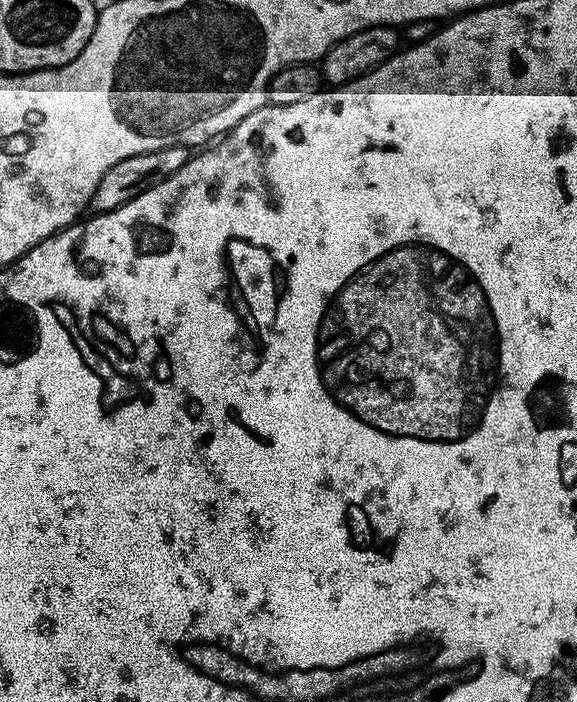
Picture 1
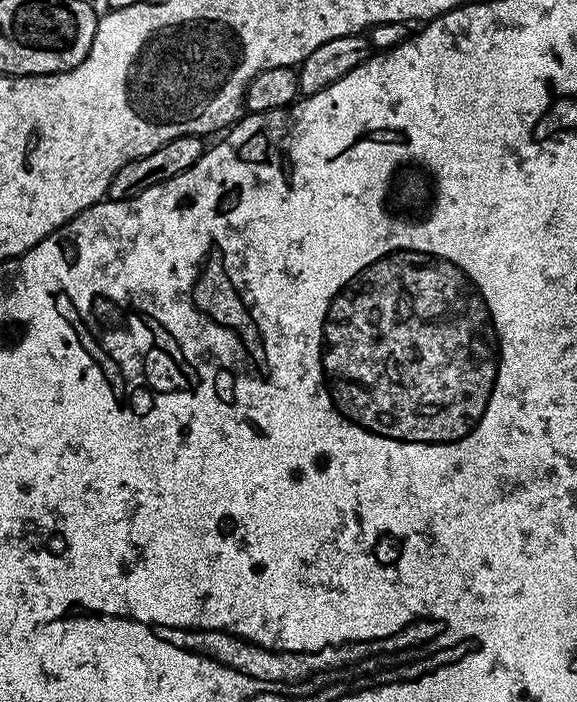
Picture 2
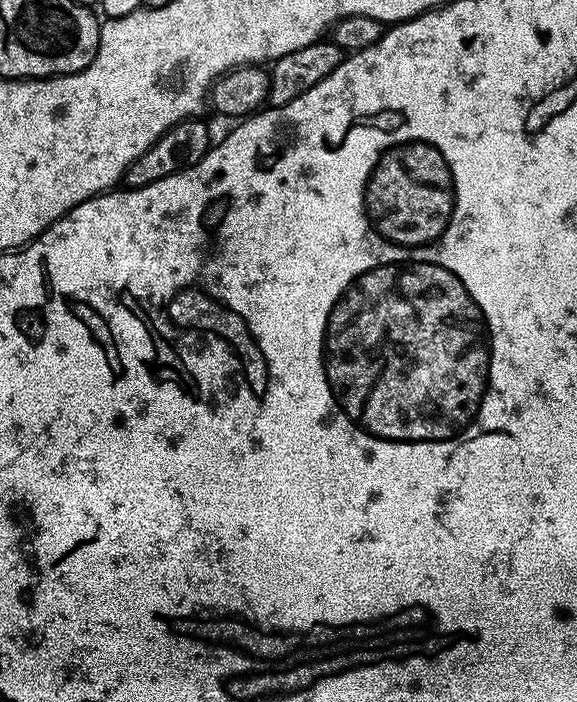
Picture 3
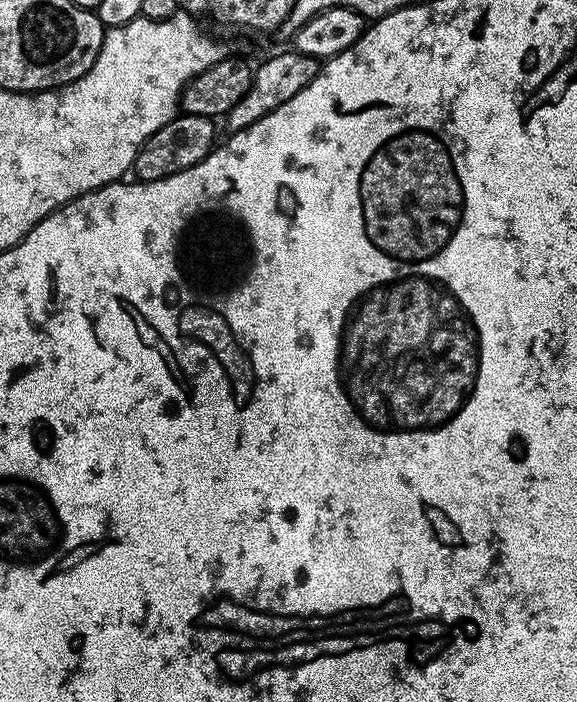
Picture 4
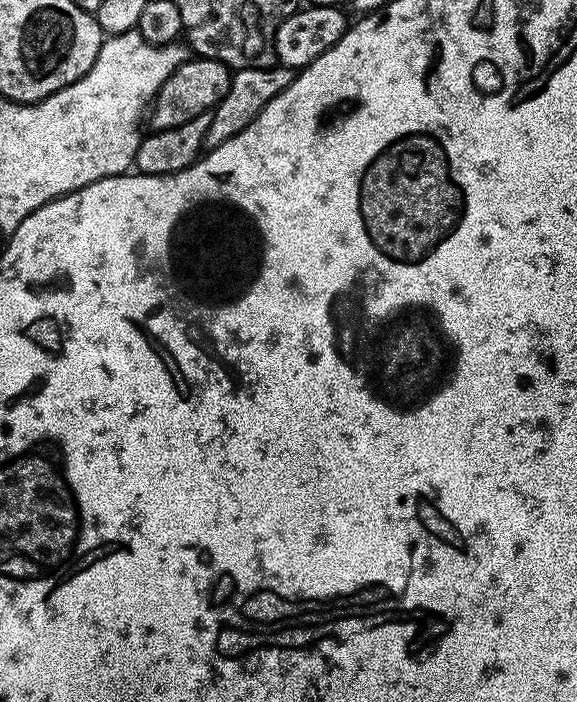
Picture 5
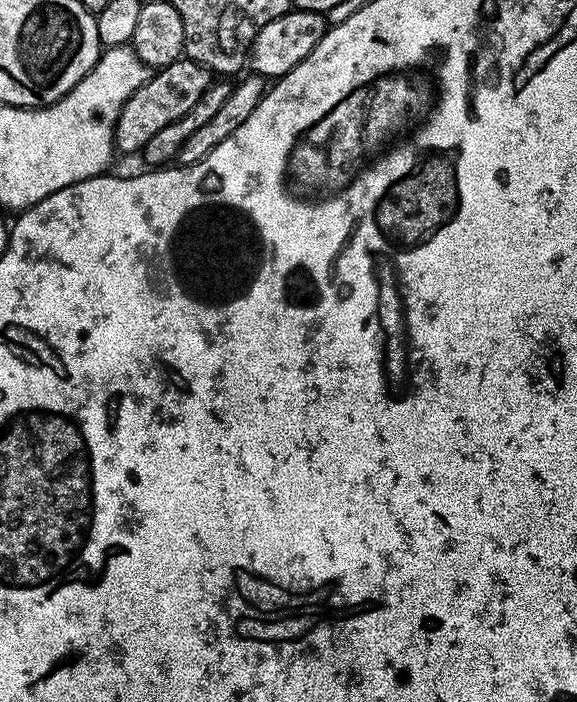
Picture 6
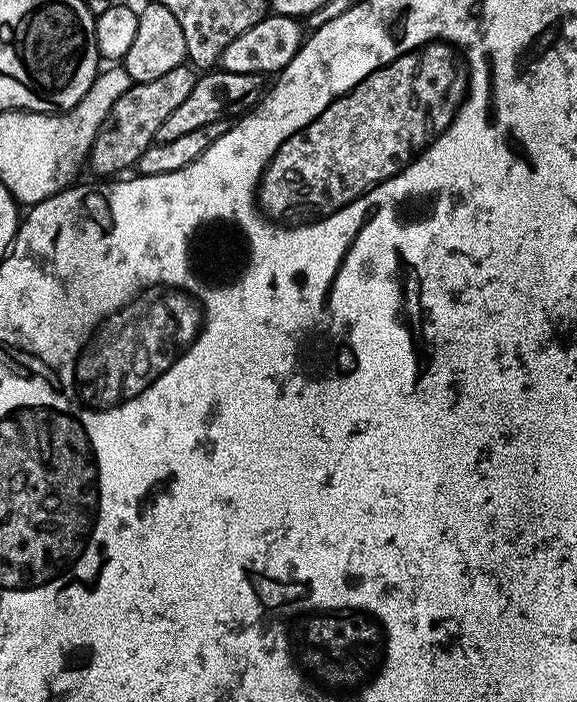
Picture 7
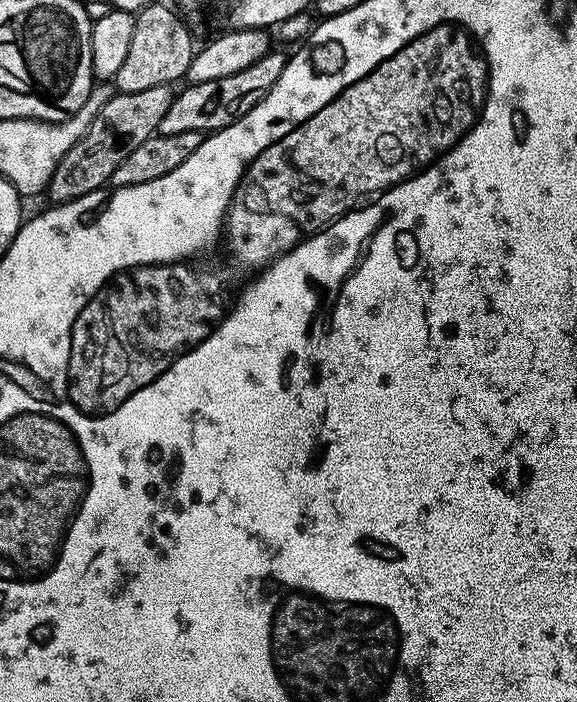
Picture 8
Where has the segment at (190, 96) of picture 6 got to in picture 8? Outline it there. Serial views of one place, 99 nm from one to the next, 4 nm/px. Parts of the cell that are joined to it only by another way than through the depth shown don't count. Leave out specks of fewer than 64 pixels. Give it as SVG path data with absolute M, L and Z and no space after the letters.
M167 84L150 86L150 90L117 91L109 95L102 110L98 110L94 122L90 122L86 134L82 134L82 138L78 138L78 142L66 150L62 162L58 162L46 189L46 196L52 199L49 201L53 205L65 204L74 198L101 191L111 181L120 163L135 148L142 146L146 138L159 133L162 117L166 110L170 110L173 95L173 89Z

